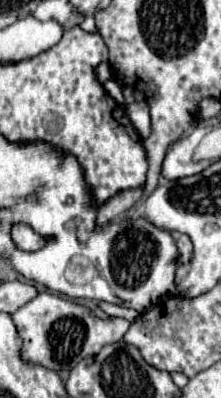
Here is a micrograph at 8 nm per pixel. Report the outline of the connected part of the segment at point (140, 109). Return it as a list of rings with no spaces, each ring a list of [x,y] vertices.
[[[145,101],[127,105],[127,117],[129,117],[131,125],[137,129],[137,133],[139,133],[143,139],[151,133],[151,125],[149,125],[149,107],[147,107]]]

